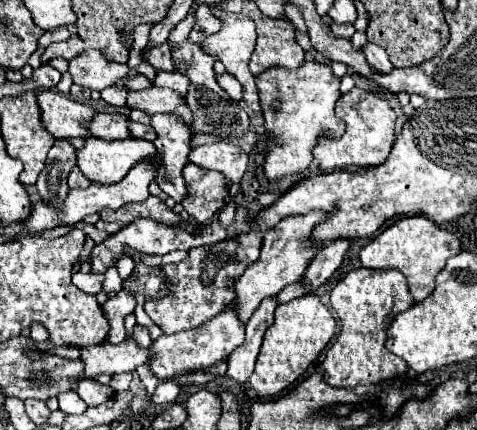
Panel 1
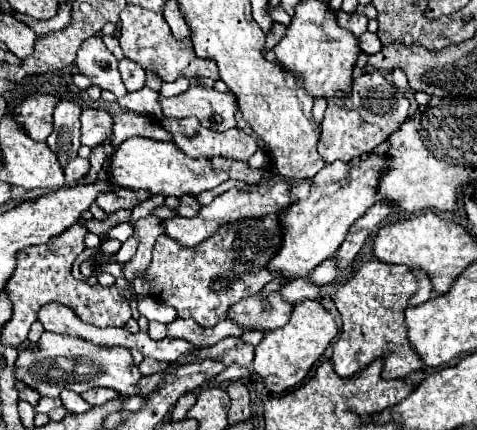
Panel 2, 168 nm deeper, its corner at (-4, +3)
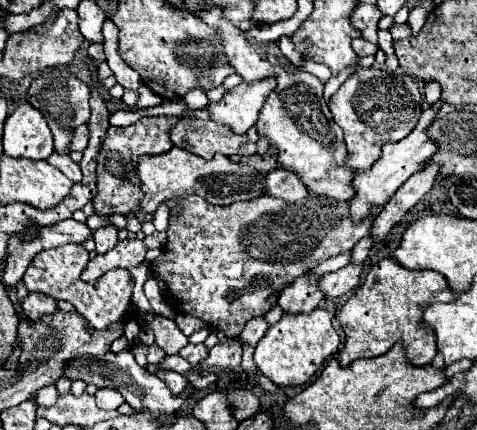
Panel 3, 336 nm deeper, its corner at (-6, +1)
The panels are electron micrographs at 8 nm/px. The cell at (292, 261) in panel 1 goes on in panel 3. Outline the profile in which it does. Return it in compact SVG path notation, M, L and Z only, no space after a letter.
M441 100L435 102L435 104L429 108L429 114L431 114L431 116L421 116L419 122L417 122L417 126L415 126L415 130L413 130L407 138L403 138L401 142L389 142L389 144L385 144L385 146L383 146L383 156L381 156L381 160L379 160L369 172L361 172L361 174L355 176L353 186L355 186L355 192L357 192L357 194L355 194L355 198L351 200L351 216L353 216L353 222L361 222L361 220L369 214L369 208L371 208L373 204L379 206L379 204L387 202L387 200L397 192L397 188L403 186L403 182L405 182L411 174L419 172L419 170L427 164L427 160L437 152L437 142L427 136L427 126L431 126L431 122L435 120L435 116L437 116L441 104L443 104Z

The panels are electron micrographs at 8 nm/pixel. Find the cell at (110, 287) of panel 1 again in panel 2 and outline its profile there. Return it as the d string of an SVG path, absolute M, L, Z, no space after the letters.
M129 238L127 242L121 244L119 252L113 254L113 262L129 262L135 256L135 250L137 250L137 240Z

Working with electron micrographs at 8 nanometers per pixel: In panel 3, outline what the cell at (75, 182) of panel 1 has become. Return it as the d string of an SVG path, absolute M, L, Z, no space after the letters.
M53 152L49 158L47 158L49 164L57 166L67 178L71 178L73 182L81 182L81 170L79 170L79 164L71 160L69 154L57 154Z

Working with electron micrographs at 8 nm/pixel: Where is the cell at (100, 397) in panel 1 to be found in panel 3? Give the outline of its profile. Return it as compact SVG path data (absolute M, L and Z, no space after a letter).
M99 388L95 398L101 410L117 410L125 402L125 398L117 390L111 390L111 388Z

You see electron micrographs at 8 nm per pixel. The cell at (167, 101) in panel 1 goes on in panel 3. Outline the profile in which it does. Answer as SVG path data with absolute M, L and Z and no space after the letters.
M275 78L253 84L241 82L229 90L219 104L209 106L211 120L231 126L235 134L245 134L251 126L255 126L271 90L275 90Z

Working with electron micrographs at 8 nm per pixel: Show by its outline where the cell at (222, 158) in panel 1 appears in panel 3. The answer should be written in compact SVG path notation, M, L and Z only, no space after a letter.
M181 118L173 130L171 130L171 142L203 160L211 160L213 154L221 152L225 156L251 156L257 152L257 146L243 134L235 134L229 126L217 126L217 122L213 120L201 120L201 118L191 118L185 120Z

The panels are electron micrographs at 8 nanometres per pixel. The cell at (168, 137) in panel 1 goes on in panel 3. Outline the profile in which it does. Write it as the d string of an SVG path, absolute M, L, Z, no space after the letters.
M161 204L157 210L155 210L155 218L153 218L153 224L157 230L167 230L167 222L169 222L169 210L165 204Z

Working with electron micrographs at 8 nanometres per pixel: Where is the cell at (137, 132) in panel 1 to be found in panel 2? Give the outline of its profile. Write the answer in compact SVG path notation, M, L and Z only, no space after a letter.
M117 112L113 114L115 126L113 126L113 146L121 144L123 140L131 136L143 136L143 138L153 138L153 140L173 140L171 134L155 120L143 114L135 112Z

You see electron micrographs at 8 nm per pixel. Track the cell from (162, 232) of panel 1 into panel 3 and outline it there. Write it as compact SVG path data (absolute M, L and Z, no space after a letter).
M277 168L267 174L267 186L265 194L281 198L285 202L301 202L307 198L307 188L303 182L295 176L295 172L287 172L283 168Z

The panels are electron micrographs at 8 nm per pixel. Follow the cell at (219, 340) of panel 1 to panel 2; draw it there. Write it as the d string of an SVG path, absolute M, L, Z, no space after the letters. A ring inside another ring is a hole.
M269 292L267 296L253 294L237 304L233 304L227 312L227 320L241 326L243 330L259 330L263 334L281 328L287 324L291 316L293 306L287 304L279 292ZM263 302L269 302L269 310L263 306Z

